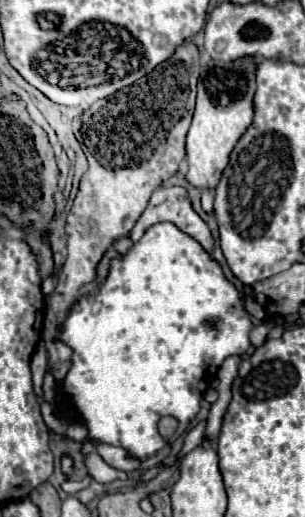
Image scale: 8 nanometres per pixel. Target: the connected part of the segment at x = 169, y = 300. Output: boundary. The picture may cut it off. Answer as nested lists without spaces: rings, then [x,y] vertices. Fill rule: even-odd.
[[[157,223],[147,229],[143,239],[123,259],[111,261],[111,273],[103,287],[81,297],[63,323],[61,339],[73,349],[71,369],[61,385],[63,397],[71,399],[69,415],[85,421],[93,439],[121,445],[143,461],[173,443],[187,429],[189,421],[199,413],[203,391],[223,359],[227,355],[243,355],[251,347],[251,327],[237,289],[225,279],[217,261],[173,223]],[[209,317],[219,321],[215,329],[205,325]],[[165,415],[179,421],[171,439],[163,439],[157,429],[159,419]]]

